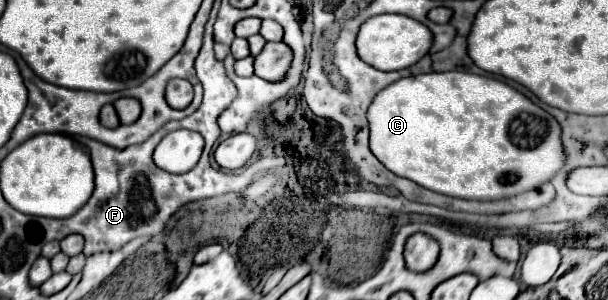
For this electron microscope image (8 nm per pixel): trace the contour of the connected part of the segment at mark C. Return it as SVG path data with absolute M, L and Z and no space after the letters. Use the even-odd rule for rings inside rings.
M448 71L448 73L424 73L424 75L410 75L400 81L394 81L386 89L382 89L370 103L368 107L368 129L370 129L370 151L382 165L392 171L398 177L406 177L430 191L450 195L450 197L460 197L460 199L478 199L478 201L490 201L490 199L502 199L502 197L514 197L524 191L536 189L542 183L550 181L552 175L562 167L562 161L566 161L566 155L562 153L562 141L560 141L560 129L558 123L554 123L554 117L550 117L544 109L534 105L530 99L526 99L522 93L512 89L510 85L488 79L482 75L472 75L472 73L460 73L460 71Z

